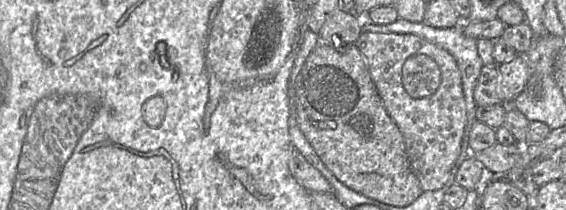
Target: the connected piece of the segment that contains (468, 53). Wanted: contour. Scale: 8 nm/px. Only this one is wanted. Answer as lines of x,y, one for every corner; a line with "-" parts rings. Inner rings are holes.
398,19
395,23
390,25
376,25
370,22
363,22
362,24
362,32
371,32
371,33
382,33
382,34
411,34
419,36
426,41
433,43
444,50
446,50
451,56
455,59
457,66
461,73
462,79
462,88
464,99
466,103
466,112
467,112
467,124
465,127
464,137
461,144
461,152
460,155
453,167
453,174
455,173
459,166
462,164
464,160
468,158
468,145
469,145
469,134
472,128
472,125
477,121
476,119
476,108
477,104
474,100
474,88
477,83
477,79
480,75
481,69
484,66
477,50
476,40
467,37
462,31
462,25
453,28
433,28
424,23
412,23
403,19

